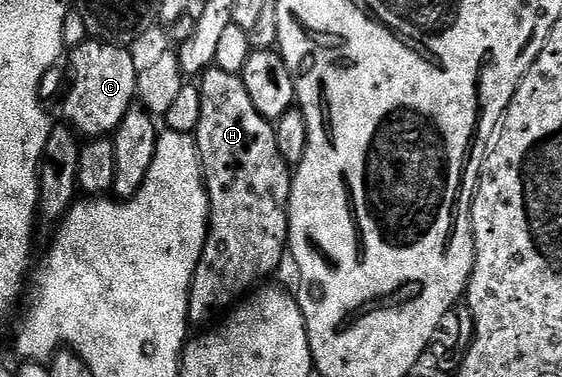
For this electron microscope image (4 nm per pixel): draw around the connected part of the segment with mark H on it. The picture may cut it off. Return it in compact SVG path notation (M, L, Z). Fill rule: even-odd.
M212 67L201 74L197 84L201 95L201 119L193 136L199 149L211 217L207 221L207 242L191 280L187 319L192 326L207 327L240 299L246 298L256 286L266 282L270 273L277 272L283 257L285 261L289 249L287 201L291 197L293 169L285 163L281 151L277 149L274 124L266 121L257 107L253 107L253 99L249 99L249 91L245 91L240 74Z

